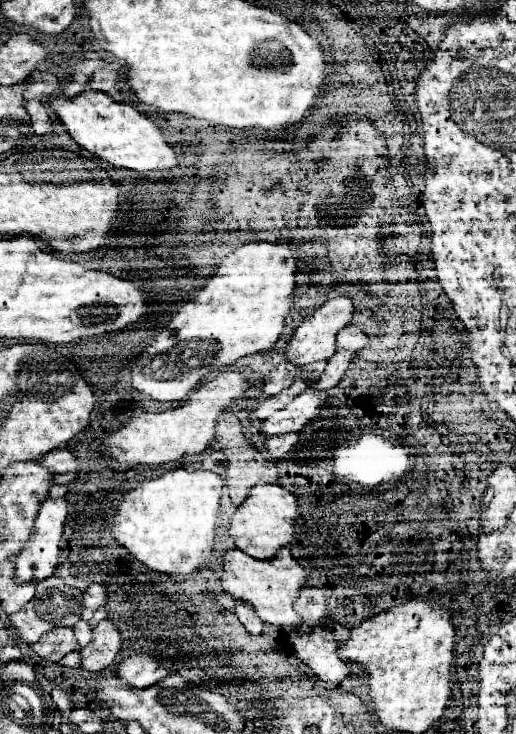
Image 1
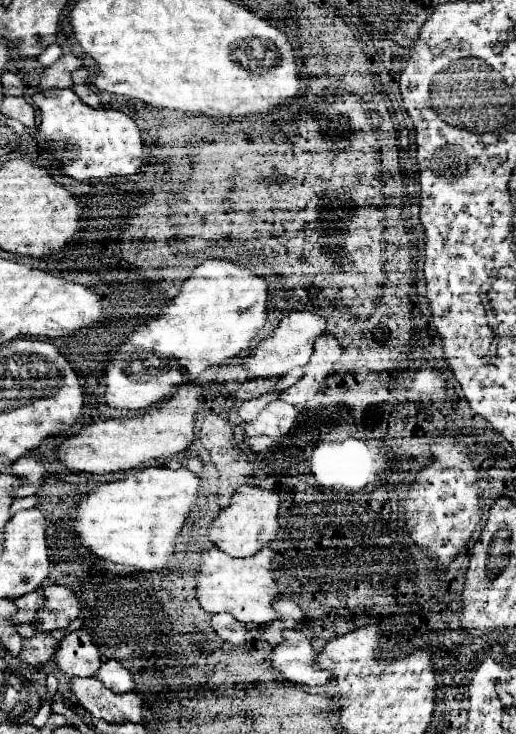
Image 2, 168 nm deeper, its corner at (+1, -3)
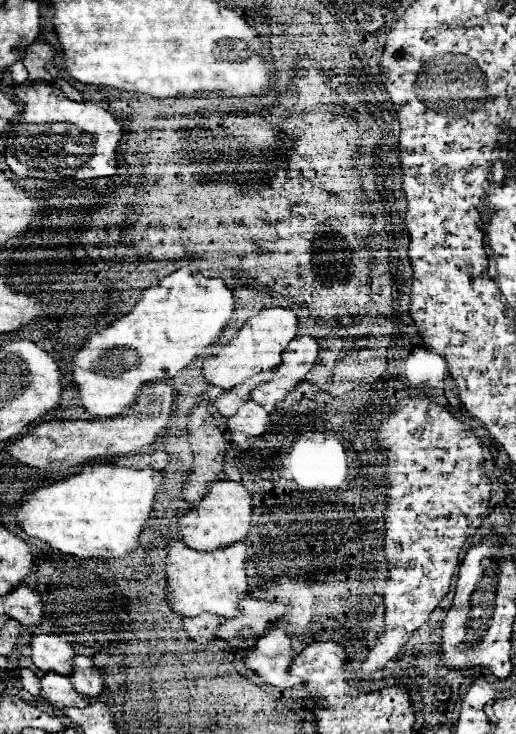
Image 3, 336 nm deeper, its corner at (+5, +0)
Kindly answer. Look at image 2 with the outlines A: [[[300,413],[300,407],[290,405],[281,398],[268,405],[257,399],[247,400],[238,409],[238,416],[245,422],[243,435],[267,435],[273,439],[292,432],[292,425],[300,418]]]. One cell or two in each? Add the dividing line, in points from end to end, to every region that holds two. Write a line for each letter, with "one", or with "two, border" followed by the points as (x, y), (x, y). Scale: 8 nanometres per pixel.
A: two, border (267, 405), (255, 417), (245, 423)

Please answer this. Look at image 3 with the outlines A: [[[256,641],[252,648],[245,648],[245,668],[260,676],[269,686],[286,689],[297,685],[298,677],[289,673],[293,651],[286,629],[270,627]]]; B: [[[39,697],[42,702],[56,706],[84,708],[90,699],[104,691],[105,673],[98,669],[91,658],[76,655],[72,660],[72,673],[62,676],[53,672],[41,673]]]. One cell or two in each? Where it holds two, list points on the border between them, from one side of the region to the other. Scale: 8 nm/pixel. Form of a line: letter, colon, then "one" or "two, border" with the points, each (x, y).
A: one
B: two, border (69, 676), (72, 687), (77, 692), (83, 693), (90, 698)

